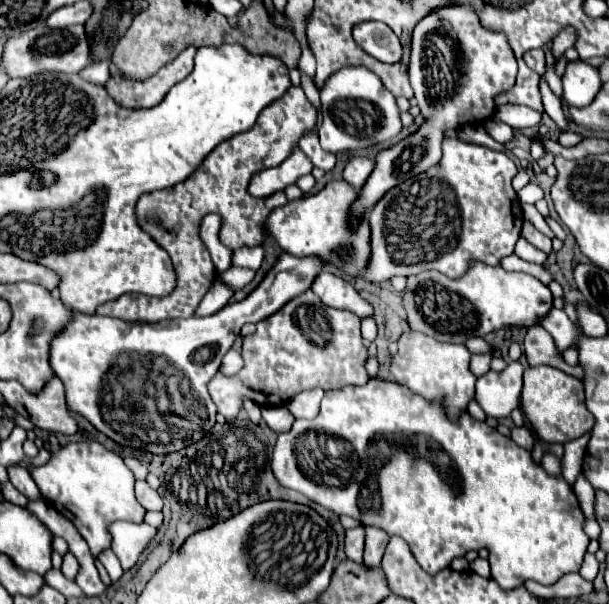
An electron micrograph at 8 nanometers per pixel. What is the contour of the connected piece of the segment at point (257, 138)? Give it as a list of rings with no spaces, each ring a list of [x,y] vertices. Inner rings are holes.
[[[291,86],[279,100],[269,104],[257,118],[255,126],[247,132],[237,134],[221,142],[213,152],[207,154],[203,164],[185,180],[173,188],[143,194],[137,200],[135,214],[143,232],[147,232],[167,254],[171,254],[177,270],[177,288],[173,296],[151,298],[139,294],[123,294],[97,308],[97,314],[119,318],[125,322],[161,322],[167,318],[191,318],[203,300],[211,280],[215,278],[215,266],[199,236],[199,224],[205,214],[221,214],[221,242],[229,248],[261,246],[267,238],[265,222],[269,214],[287,204],[285,194],[273,194],[269,198],[253,198],[247,192],[249,180],[255,172],[279,166],[291,156],[299,138],[305,132],[315,130],[317,108],[305,98],[305,92]]]

